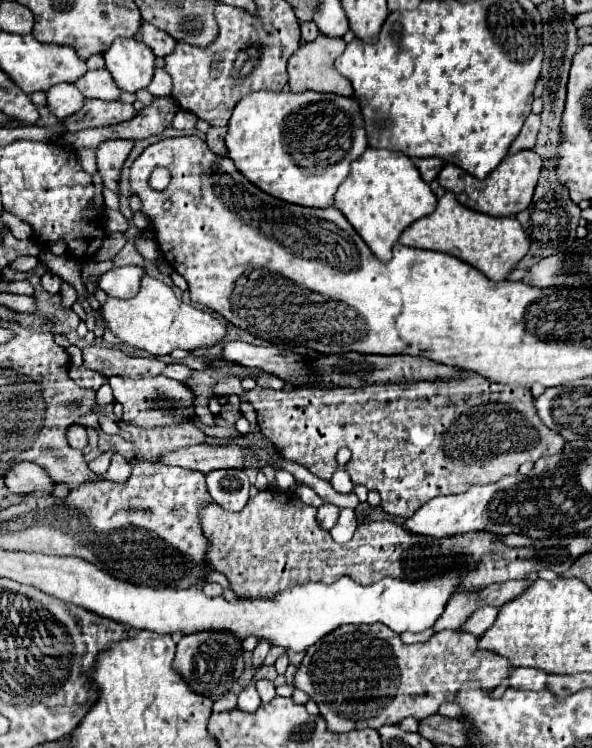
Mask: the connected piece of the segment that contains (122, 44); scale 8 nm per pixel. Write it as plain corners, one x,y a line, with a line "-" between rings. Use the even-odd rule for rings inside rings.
115,38
105,52
105,66
125,92
145,88
153,78
155,54
137,38

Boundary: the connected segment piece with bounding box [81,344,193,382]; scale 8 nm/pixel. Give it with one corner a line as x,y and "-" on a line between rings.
91,344
81,350
83,352
83,366
101,372
105,378
121,376
121,378
143,378
153,374
165,374
169,378
187,382
193,376
193,370
185,364
171,362
165,364
159,358
139,358
127,356
117,348

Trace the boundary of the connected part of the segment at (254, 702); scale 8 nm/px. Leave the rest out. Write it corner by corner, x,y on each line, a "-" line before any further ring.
255,682
247,684
241,694
239,694
239,702
237,702
237,708
245,714
253,714
257,712
257,708
261,706
261,698
257,694
257,688
255,688

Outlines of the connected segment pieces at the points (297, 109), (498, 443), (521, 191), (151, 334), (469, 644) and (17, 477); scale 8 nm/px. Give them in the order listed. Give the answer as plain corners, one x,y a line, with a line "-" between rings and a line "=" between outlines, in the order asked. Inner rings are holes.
259,90
237,102
229,120
225,144
227,154
235,162
237,170
241,170
245,178
249,178
267,194
291,204
329,208
333,206
333,196
339,184
349,174
349,164
365,152
367,136
363,128
363,114
355,98
323,94
315,90
-
305,148
311,150
311,154
305,154
-
321,154
327,154
323,166
319,162
=
477,374
459,380
459,382
407,382
405,386
371,386
369,390
349,390
349,388
289,388
289,390
269,390
253,388
243,390
241,380
221,378
213,386
215,396
239,396
247,400
259,420
261,432
273,442
277,452
293,460
315,476
329,480
337,468
337,450
349,448
351,460
345,464
351,480
363,484
369,490
381,494
381,508
391,516
411,518
415,510
427,504
431,498
441,494
465,492
475,484
497,482
507,474
517,474
519,466
527,460
539,460
549,454
557,454
565,446
565,440
559,434
553,434
533,410
531,390
523,386
499,384
-
437,390
471,390
473,398
467,400
467,394
441,394
=
521,150
513,156
507,156
485,180
477,180
475,176
463,172
455,164
445,164
437,180
445,190
453,192
463,206
471,210
479,210
489,216
515,216
529,206
533,190
537,186
539,172
541,172
541,158
535,154
535,150
=
151,276
141,279
141,290
129,300
109,296
101,306
101,316
115,338
153,356
171,354
175,348
195,350
199,346
211,346
225,336
225,328
219,320
195,306
183,304
165,282
=
345,624
337,630
325,634
319,642
305,650
305,658
295,674
293,686
309,694
317,706
319,714
325,718
331,732
351,732
363,728
381,728
385,724
397,724
407,716
423,720
437,712
439,704
453,700
457,690
471,680
481,682
485,690
493,690
509,674
509,660
479,648
479,638
471,632
441,630
435,632
423,644
403,644
399,634
389,630
385,624
=
21,462
5,474
5,486
15,494
31,494
37,490
53,492
55,482
39,464

